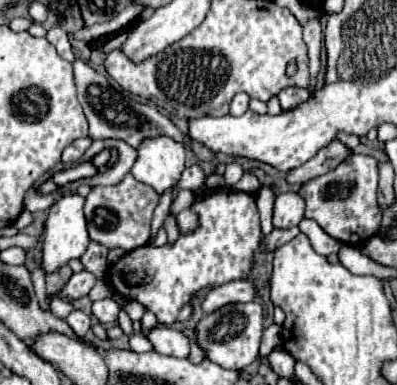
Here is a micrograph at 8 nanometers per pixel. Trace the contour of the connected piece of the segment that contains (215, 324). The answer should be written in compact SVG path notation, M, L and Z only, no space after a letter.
M229 303L205 315L195 327L195 341L207 359L223 369L245 369L259 357L259 341L263 333L263 309L259 303Z

